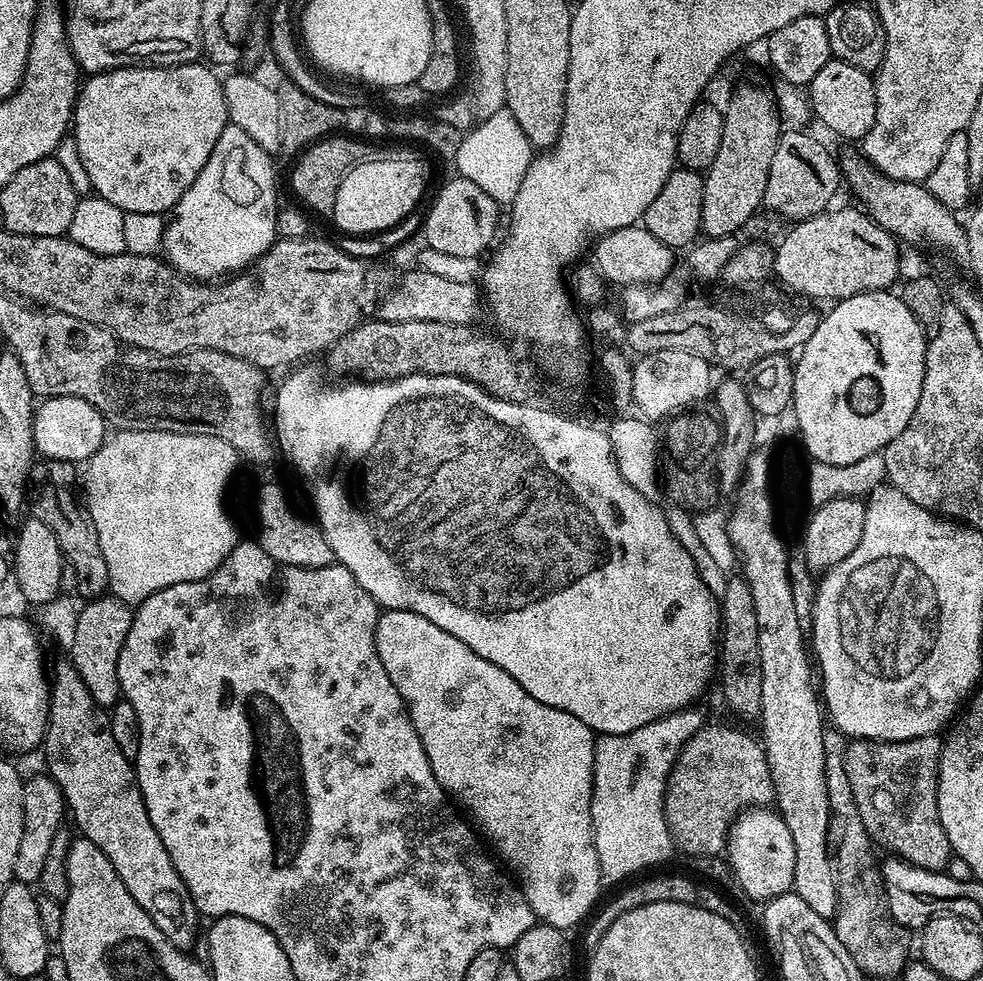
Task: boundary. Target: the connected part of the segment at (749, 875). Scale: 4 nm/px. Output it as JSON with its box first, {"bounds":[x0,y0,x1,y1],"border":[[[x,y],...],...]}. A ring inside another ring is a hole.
{"bounds":[727,806,794,902],"border":[[[761,806],[741,812],[728,830],[727,856],[741,890],[750,899],[767,902],[793,891],[794,838],[790,838],[790,830],[779,811]]]}

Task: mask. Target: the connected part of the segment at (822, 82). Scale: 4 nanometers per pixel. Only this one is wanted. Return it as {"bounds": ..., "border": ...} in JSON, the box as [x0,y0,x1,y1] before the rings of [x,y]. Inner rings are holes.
{"bounds":[806,59,876,141],"border":[[[830,59],[826,62],[826,66],[822,66],[822,70],[818,70],[818,74],[814,74],[812,81],[806,85],[806,95],[811,104],[811,115],[817,120],[820,119],[820,124],[824,128],[829,128],[836,136],[841,136],[844,140],[863,141],[866,134],[870,134],[870,126],[874,126],[874,118],[876,117],[876,82],[869,73],[863,72],[858,66],[850,66],[850,62],[842,62],[838,59]]]}

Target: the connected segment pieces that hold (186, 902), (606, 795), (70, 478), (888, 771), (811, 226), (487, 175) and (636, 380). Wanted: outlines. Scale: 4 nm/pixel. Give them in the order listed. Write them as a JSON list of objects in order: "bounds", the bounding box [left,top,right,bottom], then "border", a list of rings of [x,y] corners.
[{"bounds":[42,659,198,950],"border":[[[67,659],[60,660],[50,668],[50,710],[48,711],[48,729],[44,735],[42,753],[48,763],[47,775],[52,777],[60,792],[64,795],[67,811],[76,819],[80,827],[79,835],[85,840],[94,842],[106,858],[110,858],[110,866],[122,878],[122,886],[130,890],[130,898],[154,918],[154,926],[174,942],[174,946],[188,950],[196,940],[196,920],[198,913],[178,870],[174,870],[174,862],[170,862],[170,854],[166,854],[166,846],[162,846],[162,838],[158,838],[158,830],[154,830],[154,822],[150,822],[150,814],[146,810],[146,802],[140,793],[136,781],[136,770],[133,761],[118,750],[118,742],[114,742],[114,734],[110,730],[108,712],[100,707],[94,698],[90,698],[90,690],[86,690],[86,682],[78,674],[78,670]]]},{"bounds":[592,706,706,885],"border":[[[689,706],[680,712],[671,712],[669,716],[658,718],[646,726],[638,726],[638,730],[630,730],[630,734],[597,735],[592,775],[592,837],[598,854],[600,879],[605,885],[619,885],[629,879],[627,876],[631,872],[643,873],[645,870],[655,869],[652,868],[655,864],[662,863],[674,852],[672,835],[666,826],[664,814],[664,791],[680,747],[706,723],[706,717],[698,709],[699,707]]]},{"bounds":[30,460,109,598],"border":[[[65,460],[47,461],[48,477],[30,492],[31,519],[50,526],[50,531],[58,538],[60,552],[65,561],[74,566],[78,574],[76,592],[84,598],[95,598],[105,595],[109,591],[106,558],[102,555],[102,545],[98,543],[98,530],[94,530],[94,522],[90,518],[88,509],[78,495],[77,465]]]},{"bounds":[845,735,954,872],"border":[[[939,735],[935,736],[923,736],[922,738],[910,738],[909,740],[903,740],[902,742],[886,742],[885,740],[852,740],[848,745],[848,749],[845,751],[845,770],[846,775],[855,787],[855,795],[863,798],[866,796],[867,800],[872,802],[876,796],[879,799],[884,799],[887,793],[891,793],[891,800],[885,805],[884,810],[888,812],[888,816],[877,817],[877,825],[880,829],[886,833],[887,841],[891,841],[891,845],[895,845],[896,848],[901,850],[900,858],[903,859],[906,856],[912,858],[912,864],[918,866],[922,870],[930,870],[931,872],[942,872],[948,867],[948,861],[953,859],[954,853],[950,846],[950,838],[946,838],[946,830],[942,830],[942,822],[938,818],[938,798],[936,797],[936,779],[940,773],[940,750],[942,747],[942,740]]]},{"bounds":[772,207,901,302],"border":[[[859,207],[835,208],[805,220],[797,220],[789,227],[792,229],[781,238],[780,245],[777,243],[774,248],[776,257],[772,263],[772,271],[775,279],[780,279],[790,291],[797,292],[800,296],[809,296],[812,300],[828,300],[827,302],[845,300],[863,292],[891,289],[900,272],[901,245],[896,237],[875,224],[871,215]]]},{"bounds":[454,110,534,205],"border":[[[505,110],[498,114],[490,114],[490,118],[479,121],[473,132],[465,131],[460,138],[458,154],[454,161],[459,175],[465,180],[474,182],[474,186],[486,190],[497,205],[511,205],[518,194],[518,186],[522,186],[522,178],[526,178],[526,170],[532,165],[534,149],[526,134],[522,134],[522,126],[514,122],[511,114]]]},{"bounds":[631,350,714,421],"border":[[[658,350],[654,354],[639,357],[632,365],[631,403],[636,403],[635,410],[649,421],[663,421],[672,418],[677,412],[691,409],[699,400],[709,399],[714,388],[714,369],[698,354],[686,350]]]}]

